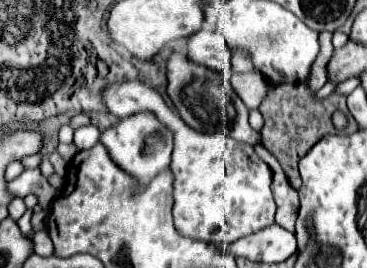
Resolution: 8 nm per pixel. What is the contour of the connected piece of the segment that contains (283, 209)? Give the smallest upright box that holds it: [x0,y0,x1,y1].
[254,142,298,232]

